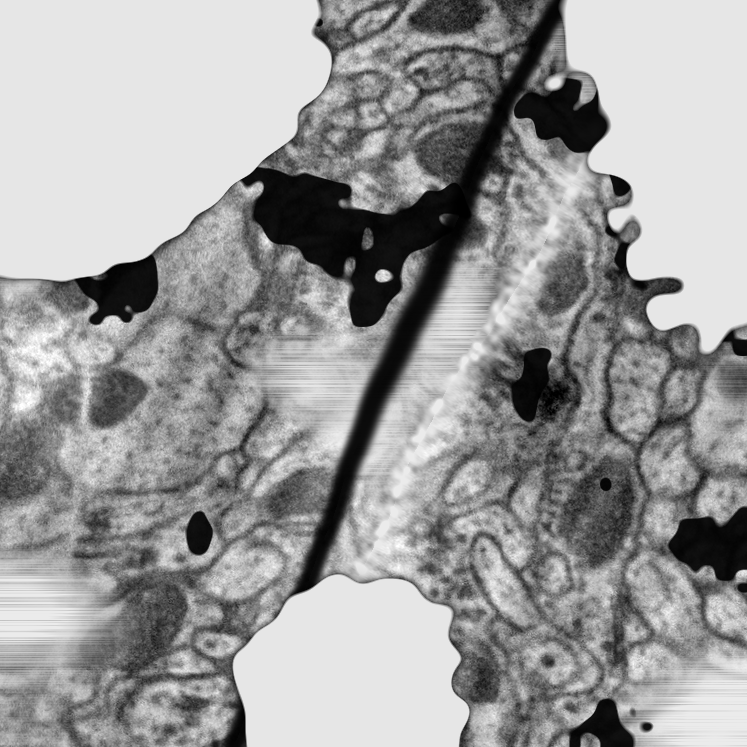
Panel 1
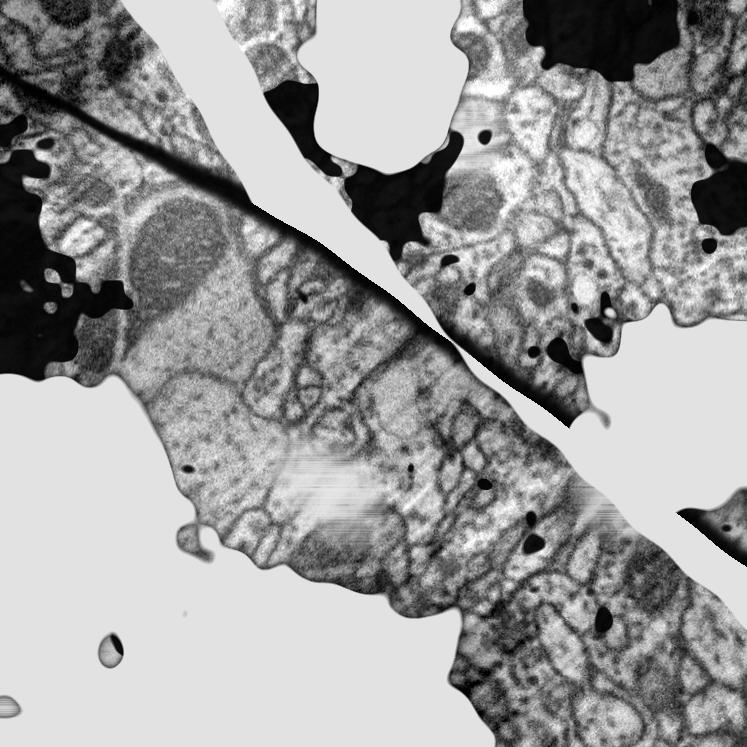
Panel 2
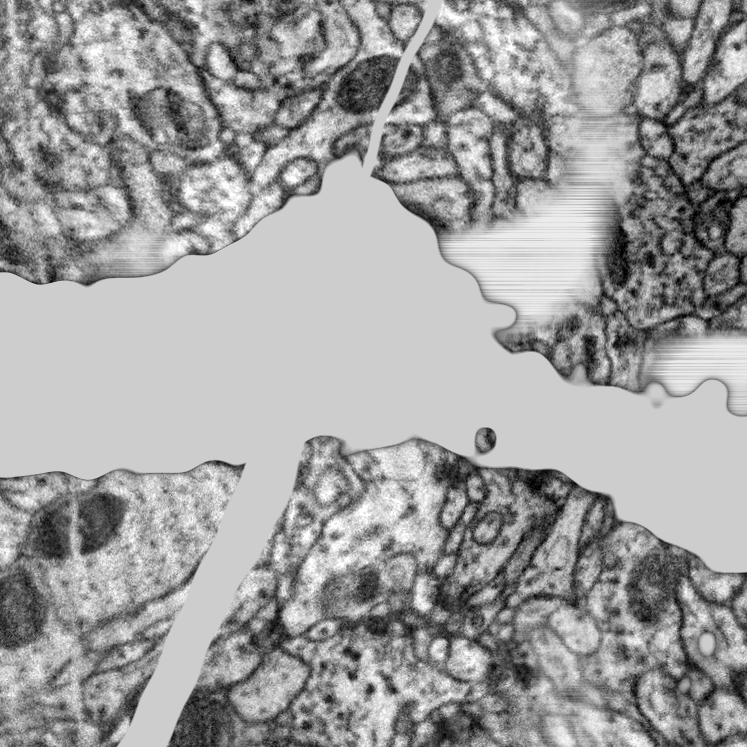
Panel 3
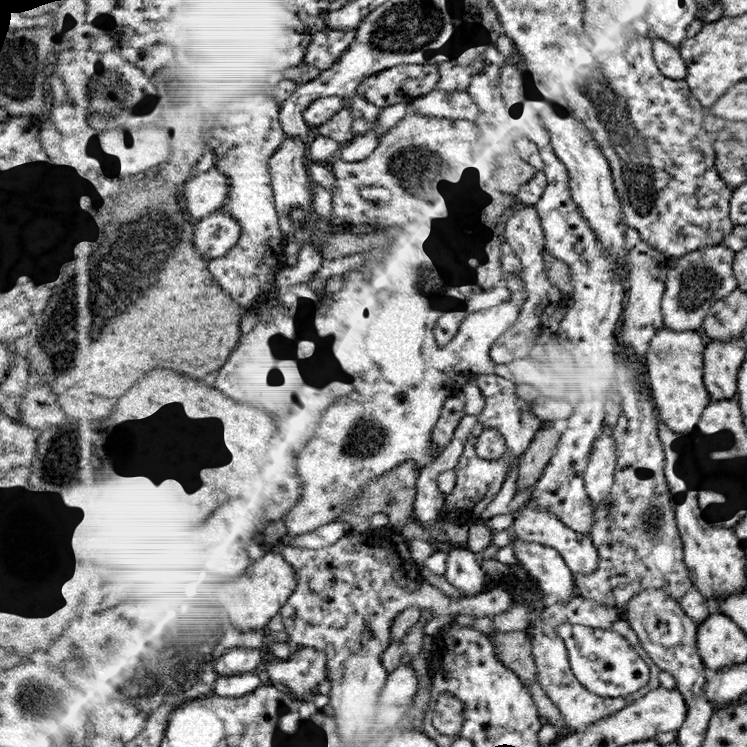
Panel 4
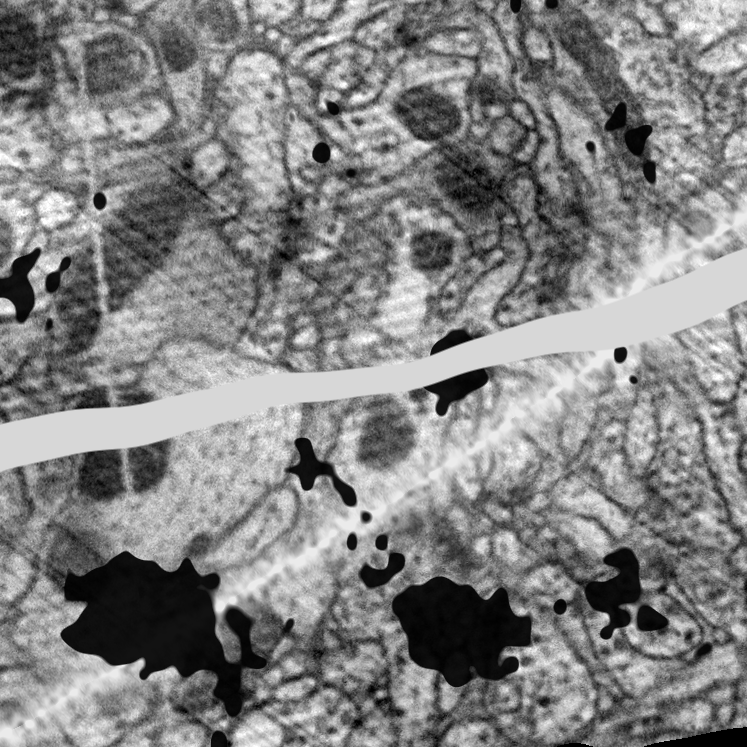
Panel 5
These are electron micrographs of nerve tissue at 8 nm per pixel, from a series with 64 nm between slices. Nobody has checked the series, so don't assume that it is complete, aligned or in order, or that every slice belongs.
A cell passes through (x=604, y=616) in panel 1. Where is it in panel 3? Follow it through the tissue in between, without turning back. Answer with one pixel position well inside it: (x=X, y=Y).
(x=636, y=601)

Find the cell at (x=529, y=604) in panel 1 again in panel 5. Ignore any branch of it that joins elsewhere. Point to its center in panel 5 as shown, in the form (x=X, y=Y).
(x=592, y=540)

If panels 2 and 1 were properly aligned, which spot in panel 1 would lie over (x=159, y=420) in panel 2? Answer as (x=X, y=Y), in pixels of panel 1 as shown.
(x=141, y=361)

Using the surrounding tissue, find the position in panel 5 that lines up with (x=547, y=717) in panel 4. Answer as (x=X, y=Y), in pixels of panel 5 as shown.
(x=604, y=684)

